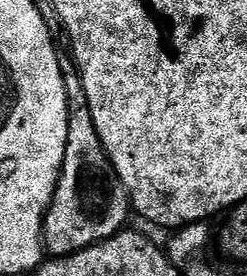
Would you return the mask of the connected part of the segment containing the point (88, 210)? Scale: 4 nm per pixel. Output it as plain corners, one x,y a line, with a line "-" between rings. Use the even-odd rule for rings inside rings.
69,52
58,53
57,59
63,72
69,109
67,148
53,199
45,213
43,237
50,255
64,256
73,254
76,250
85,250
126,229
128,222
125,221
131,215
131,203
129,189
123,180
119,180
95,128
77,62

